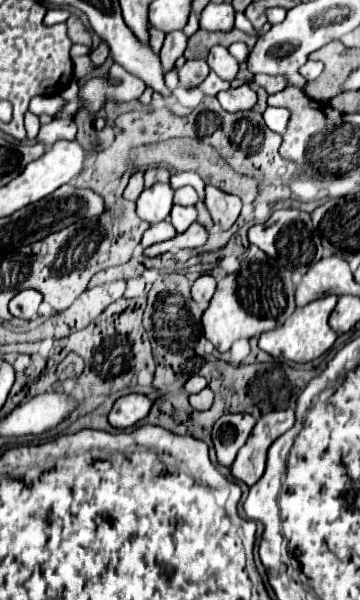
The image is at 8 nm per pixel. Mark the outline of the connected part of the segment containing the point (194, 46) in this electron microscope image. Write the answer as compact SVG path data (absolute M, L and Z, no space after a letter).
M198 30L194 36L188 38L188 46L186 46L184 56L186 56L188 60L190 60L190 58L206 58L206 56L208 56L208 50L210 50L214 44L230 46L230 44L236 42L236 40L248 44L248 48L252 48L254 42L256 42L256 38L246 36L246 34L238 32L238 30L232 30L232 32L226 32L226 34L222 34L222 32L212 32L212 34L208 34L208 32L204 32L204 30Z

